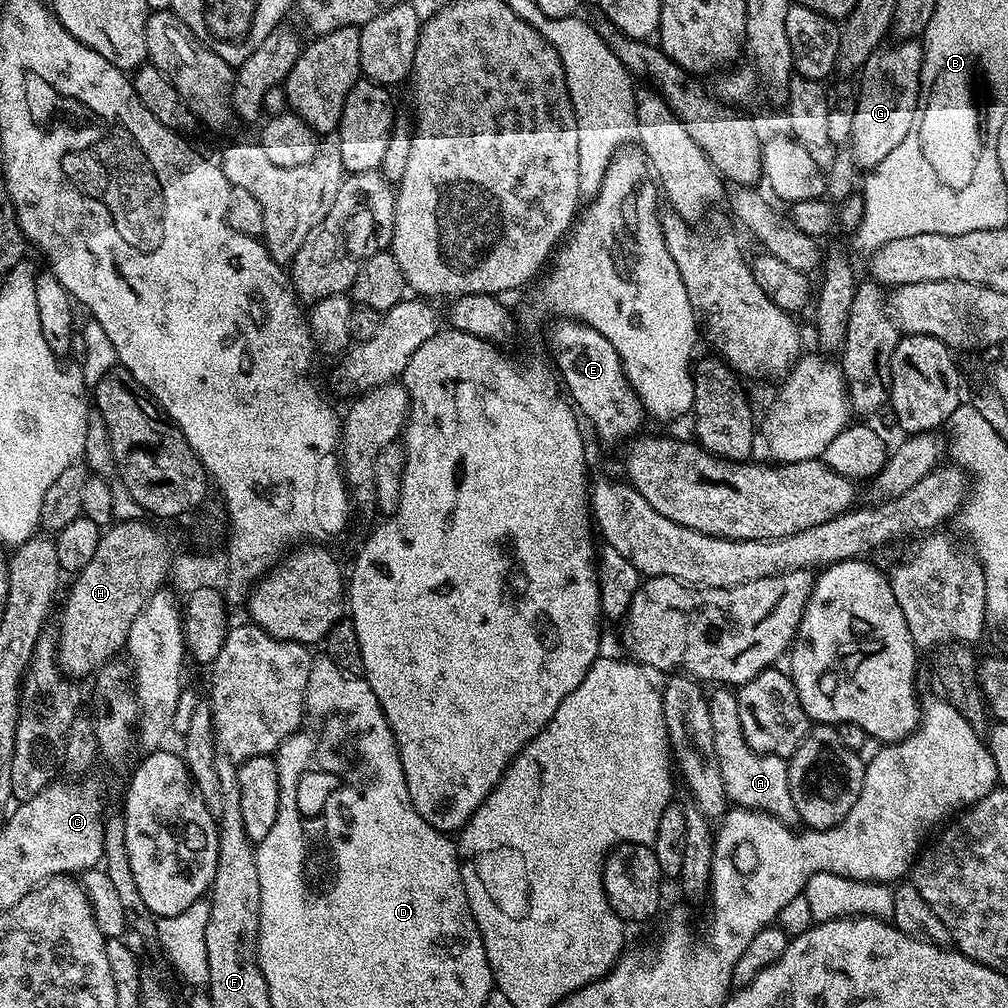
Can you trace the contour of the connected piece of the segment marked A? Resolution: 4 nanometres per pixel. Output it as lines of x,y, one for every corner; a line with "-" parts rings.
728,686
717,687
715,691
708,696
710,722
714,725
714,754
718,754
718,770
722,770
722,786
726,786
729,801
741,808
777,816
783,824
795,825
798,817
794,798
790,798
787,759
755,752
742,734
742,717
738,714
736,692

